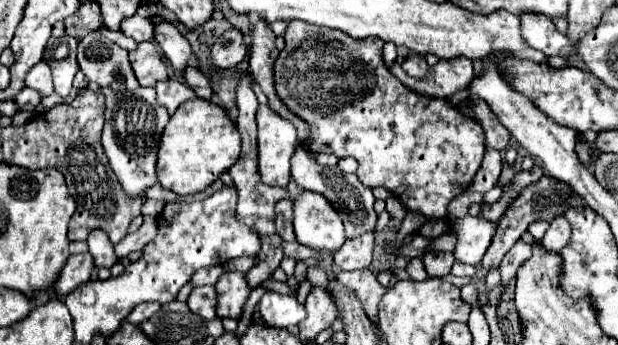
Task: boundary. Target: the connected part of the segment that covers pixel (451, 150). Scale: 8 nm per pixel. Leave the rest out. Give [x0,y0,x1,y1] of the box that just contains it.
[275,20,485,220]

